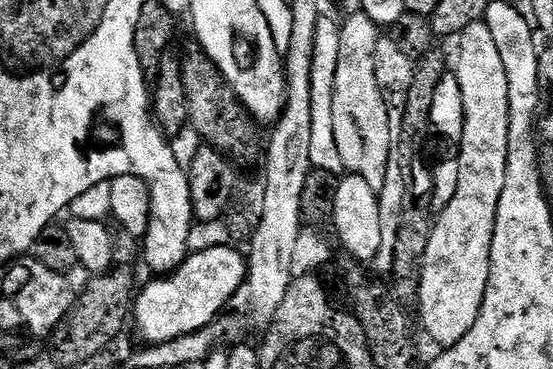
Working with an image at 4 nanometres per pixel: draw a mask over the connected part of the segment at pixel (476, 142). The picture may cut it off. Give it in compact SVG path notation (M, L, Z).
M481 21L470 25L459 36L460 52L454 59L454 73L458 77L458 86L462 89L462 105L464 106L464 128L462 129L462 141L458 144L458 189L454 189L454 197L450 197L450 205L446 205L439 212L438 218L432 225L432 236L426 245L426 257L424 267L420 271L420 293L418 296L418 308L420 307L420 323L424 331L437 343L437 348L447 349L453 347L470 329L474 329L474 321L478 321L478 313L484 304L486 297L486 285L490 281L490 245L494 241L494 225L498 217L498 201L502 201L502 189L506 189L506 161L510 149L510 85L506 81L506 65L502 65L502 56L498 53L498 44L494 36L490 34L488 24Z

